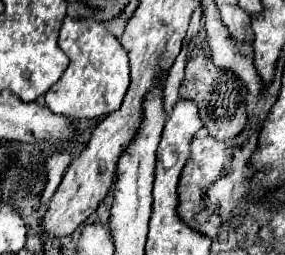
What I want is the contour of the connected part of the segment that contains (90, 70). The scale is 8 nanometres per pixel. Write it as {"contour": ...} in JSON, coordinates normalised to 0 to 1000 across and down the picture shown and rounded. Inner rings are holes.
{"contour":[[[232,67],[211,114],[204,176],[239,216],[246,255],[211,318],[154,373],[161,420],[182,443],[211,443],[253,467],[330,467],[400,443],[428,412],[456,333],[449,216],[428,192],[421,161],[330,75]]]}

